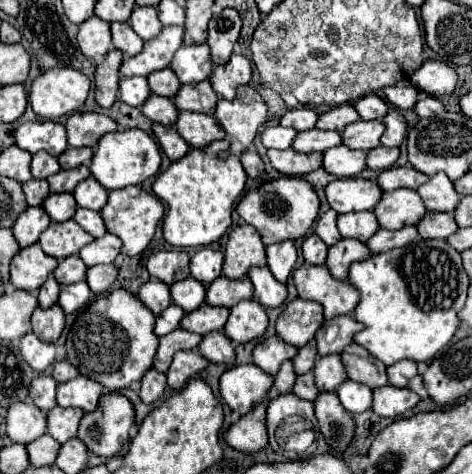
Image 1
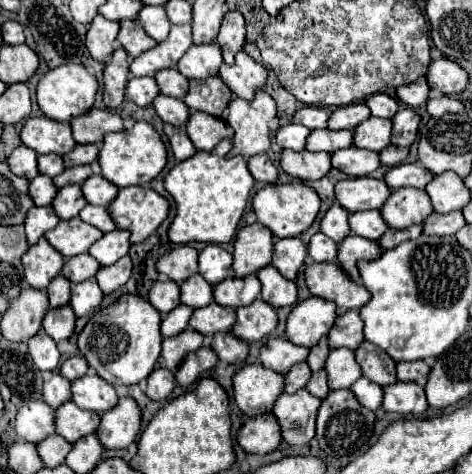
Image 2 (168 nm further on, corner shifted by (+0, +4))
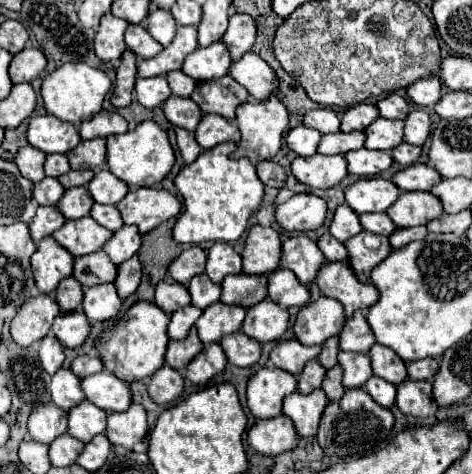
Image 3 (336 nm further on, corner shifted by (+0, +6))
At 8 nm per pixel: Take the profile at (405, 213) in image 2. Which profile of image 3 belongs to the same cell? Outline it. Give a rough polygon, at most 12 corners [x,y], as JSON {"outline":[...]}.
{"outline":[[402,192],[388,208],[398,228],[428,224],[442,204],[430,192]]}

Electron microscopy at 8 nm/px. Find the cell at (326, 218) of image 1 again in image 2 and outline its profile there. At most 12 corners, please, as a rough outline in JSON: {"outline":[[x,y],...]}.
{"outline":[[334,204],[320,222],[320,232],[342,242],[350,234],[348,210]]}

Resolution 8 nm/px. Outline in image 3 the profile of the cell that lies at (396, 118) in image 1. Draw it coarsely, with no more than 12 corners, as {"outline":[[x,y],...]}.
{"outline":[[424,110],[408,114],[404,142],[422,146],[432,130]]}

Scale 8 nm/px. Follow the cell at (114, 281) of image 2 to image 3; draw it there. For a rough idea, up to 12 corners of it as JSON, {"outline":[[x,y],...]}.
{"outline":[[138,256],[120,264],[116,284],[122,300],[132,296],[142,278]]}

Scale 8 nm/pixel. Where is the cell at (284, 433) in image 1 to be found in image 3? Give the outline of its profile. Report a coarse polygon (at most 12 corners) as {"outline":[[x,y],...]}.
{"outline":[[324,390],[284,400],[300,436],[316,436],[328,404]]}

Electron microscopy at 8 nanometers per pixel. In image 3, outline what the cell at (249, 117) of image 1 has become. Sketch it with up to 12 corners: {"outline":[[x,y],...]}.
{"outline":[[276,96],[240,104],[242,154],[252,164],[274,158],[288,130]]}

